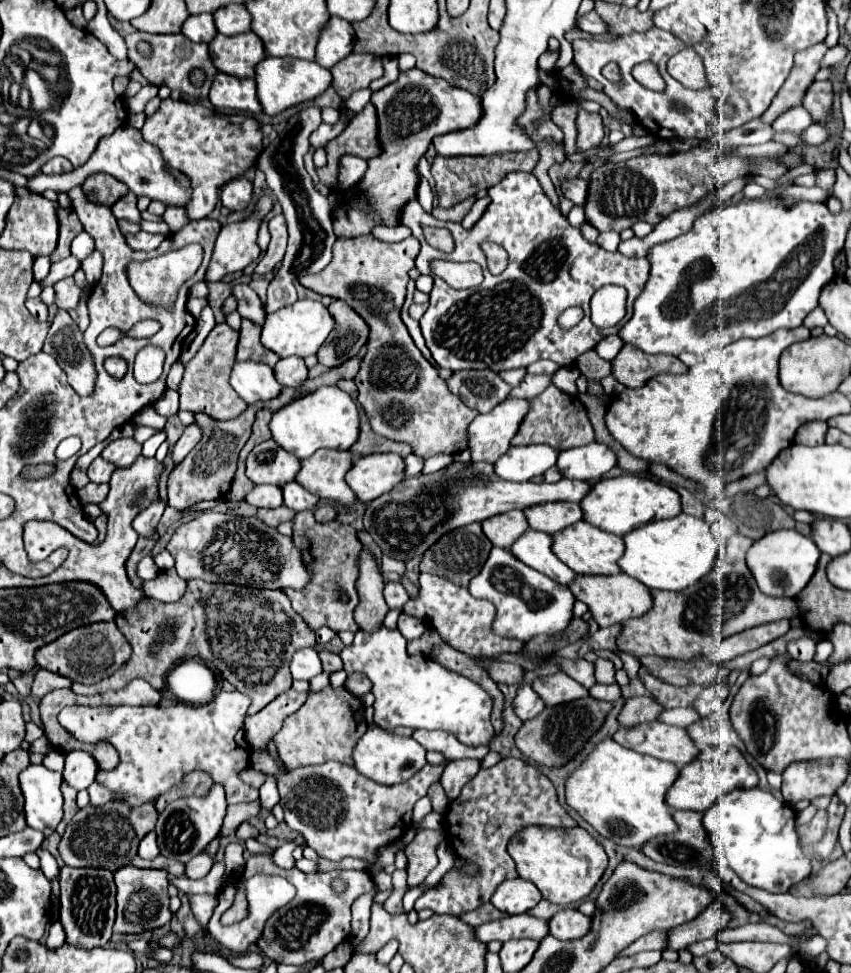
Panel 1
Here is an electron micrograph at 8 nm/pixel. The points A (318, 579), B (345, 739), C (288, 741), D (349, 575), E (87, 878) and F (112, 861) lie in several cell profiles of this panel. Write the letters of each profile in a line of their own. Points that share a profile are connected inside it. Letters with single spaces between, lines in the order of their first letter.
A D
B C
E
F

